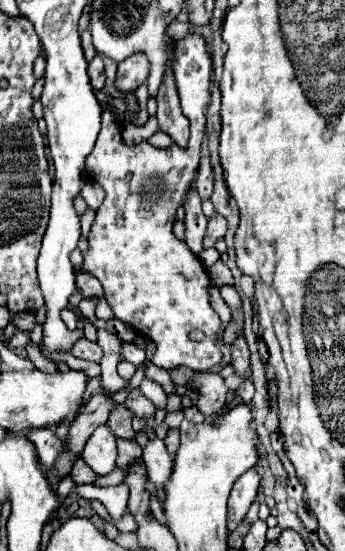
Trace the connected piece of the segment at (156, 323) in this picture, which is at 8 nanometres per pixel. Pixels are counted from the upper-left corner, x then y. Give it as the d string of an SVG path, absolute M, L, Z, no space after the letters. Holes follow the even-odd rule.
M193 30L183 40L177 40L176 45L173 70L181 109L190 121L189 148L181 150L173 144L167 150L159 150L147 142L127 148L115 116L107 110L103 112L103 126L95 150L87 158L87 170L105 188L107 196L87 236L89 248L83 254L83 264L77 266L75 272L95 276L103 284L115 316L131 324L137 334L143 332L143 336L155 344L151 356L155 366L165 370L187 366L195 372L205 372L221 362L221 348L217 345L221 320L209 304L207 270L201 260L173 236L171 228L175 212L191 188L199 166L205 112L211 100L211 58L205 40ZM193 330L203 330L205 338L193 342L189 338Z

